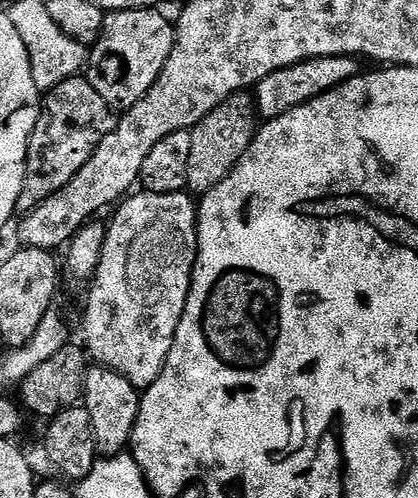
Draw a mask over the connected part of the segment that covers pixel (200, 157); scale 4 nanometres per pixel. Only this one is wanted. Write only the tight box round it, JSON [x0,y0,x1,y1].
[187,94,257,194]

